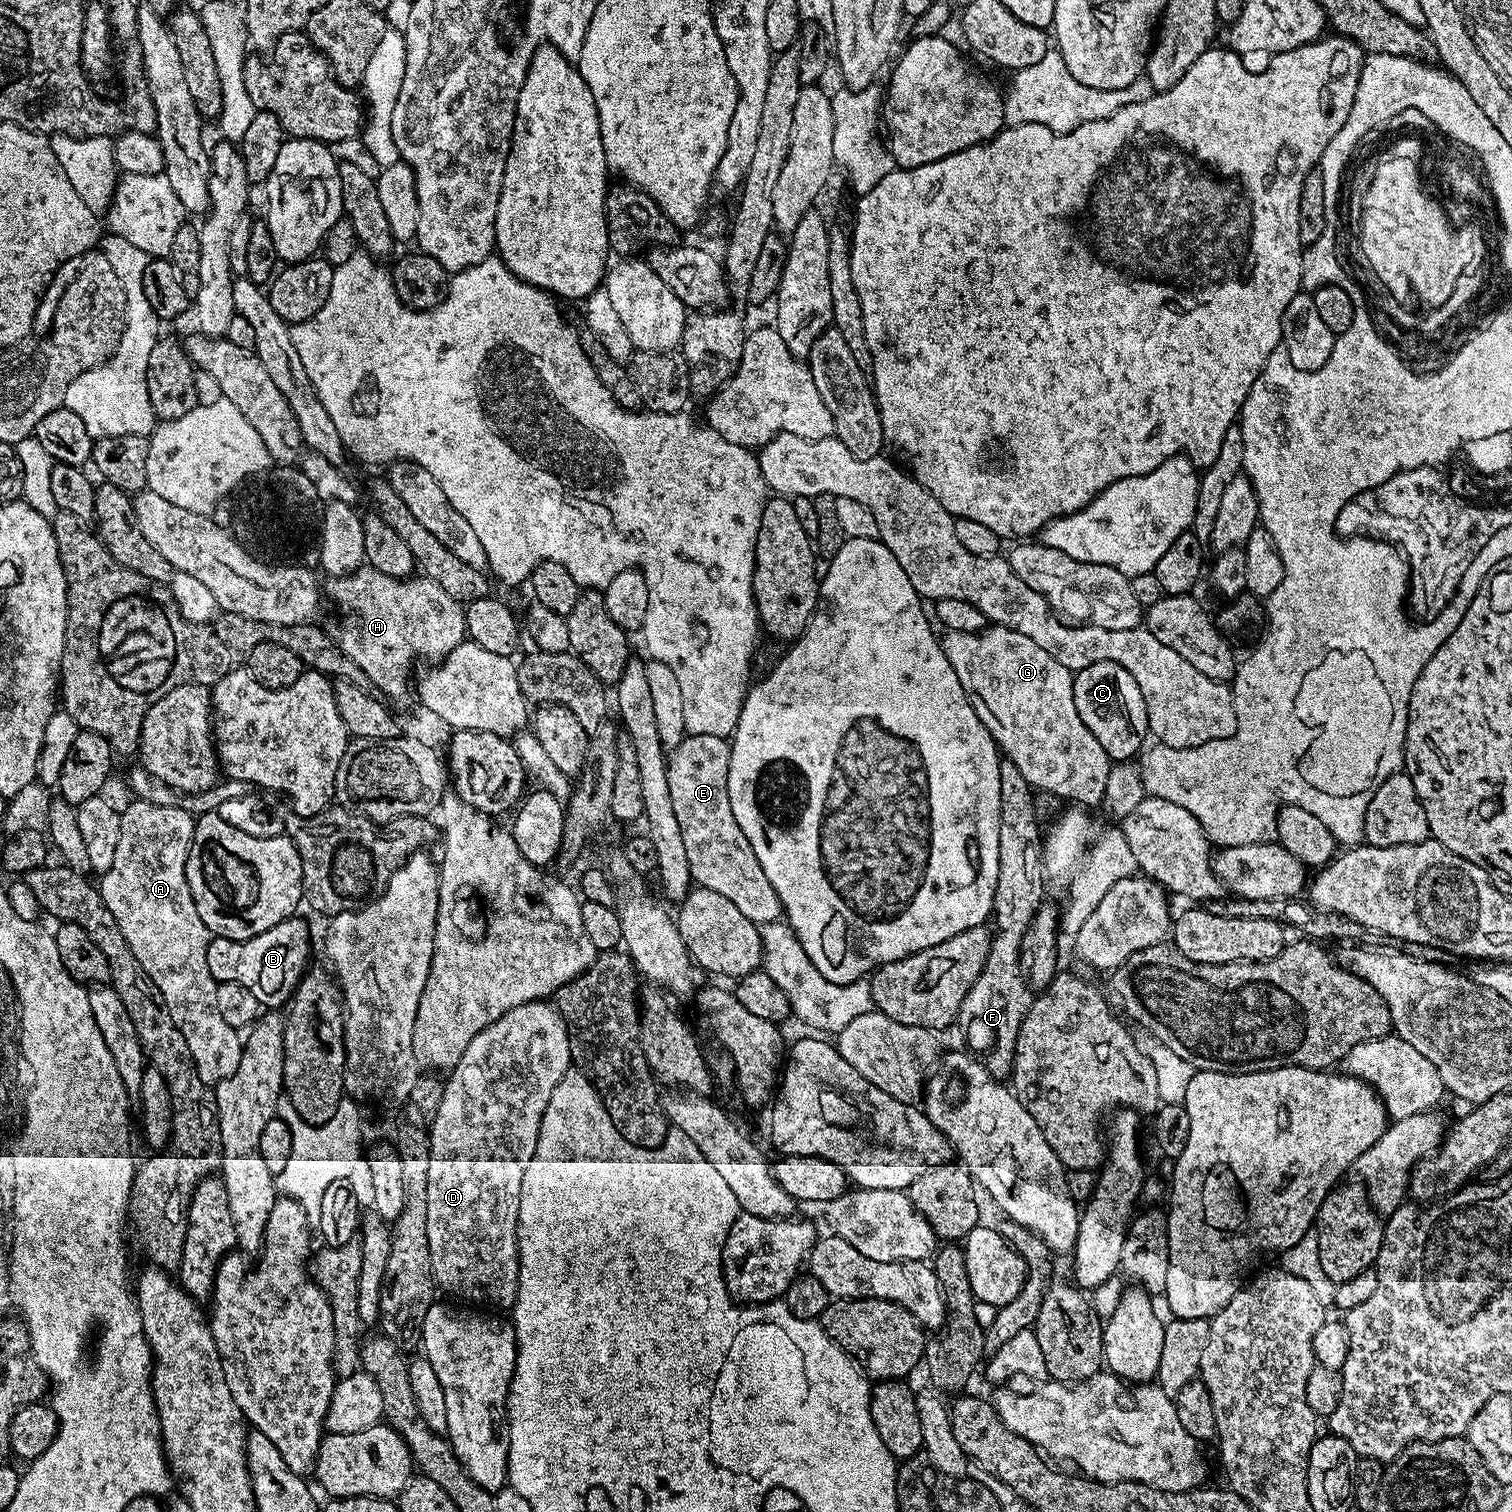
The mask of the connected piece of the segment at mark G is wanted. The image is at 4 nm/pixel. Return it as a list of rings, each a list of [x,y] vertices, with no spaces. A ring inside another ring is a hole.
[[[992,624],[974,634],[945,631],[942,636],[944,653],[966,690],[970,706],[986,726],[1003,759],[1018,766],[1022,778],[1037,793],[1049,792],[1052,796],[1061,796],[1076,806],[1084,804],[1103,805],[1106,794],[1106,774],[1110,774],[1113,761],[1108,759],[1106,750],[1102,750],[1098,738],[1082,722],[1078,706],[1074,706],[1073,672],[1058,658],[1050,658],[1042,646],[1037,646],[1026,634],[1018,634],[1000,624]]]

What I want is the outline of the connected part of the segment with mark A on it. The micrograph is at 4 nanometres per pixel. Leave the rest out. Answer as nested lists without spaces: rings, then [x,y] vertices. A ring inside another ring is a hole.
[[[148,806],[145,809],[144,824],[129,823],[118,838],[114,866],[103,872],[98,880],[100,897],[102,902],[106,902],[110,914],[114,914],[114,922],[118,922],[118,930],[122,930],[134,958],[138,958],[142,970],[162,994],[164,1005],[170,1010],[170,1018],[174,1018],[174,1026],[182,1030],[182,1038],[186,1038],[186,1046],[190,1046],[198,1078],[215,1086],[238,1070],[244,1046],[239,1040],[237,1029],[222,1022],[216,993],[218,981],[210,974],[210,966],[206,966],[210,933],[202,918],[198,918],[198,906],[194,906],[194,898],[186,882],[186,862],[196,822],[193,813],[186,811],[183,806]]]

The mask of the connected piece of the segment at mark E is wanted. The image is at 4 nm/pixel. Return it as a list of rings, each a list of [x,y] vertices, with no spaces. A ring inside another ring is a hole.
[[[710,734],[685,735],[684,741],[671,749],[667,759],[670,802],[674,802],[674,814],[682,830],[692,884],[722,894],[757,926],[777,923],[782,916],[778,894],[770,886],[762,866],[758,866],[758,858],[754,858],[754,850],[750,842],[746,842],[746,834],[742,834],[734,810],[730,810],[729,741]]]

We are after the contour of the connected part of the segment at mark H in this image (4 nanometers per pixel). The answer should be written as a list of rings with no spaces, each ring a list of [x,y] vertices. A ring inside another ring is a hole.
[[[361,566],[335,584],[336,608],[344,615],[338,635],[340,649],[364,671],[369,685],[377,693],[385,692],[380,694],[389,701],[407,694],[408,675],[419,656],[439,662],[466,639],[465,605],[423,574],[399,580]]]

